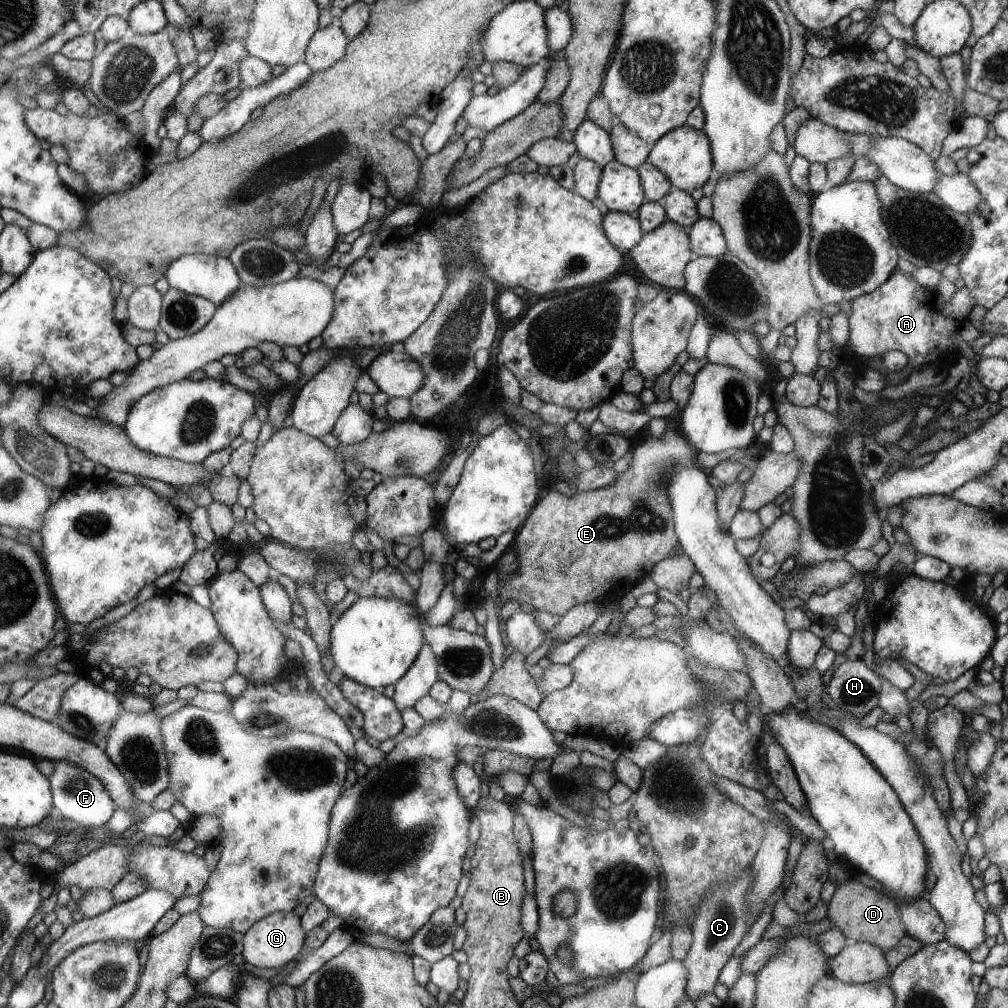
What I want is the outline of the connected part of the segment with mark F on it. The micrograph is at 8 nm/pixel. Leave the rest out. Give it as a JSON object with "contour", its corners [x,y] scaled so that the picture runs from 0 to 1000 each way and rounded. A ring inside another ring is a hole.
{"contour":[[[56,755],[50,770],[51,785],[54,787],[54,804],[65,814],[73,815],[79,820],[95,822],[101,820],[116,803],[115,796],[99,777],[97,772],[82,764],[79,760],[64,755]]]}

